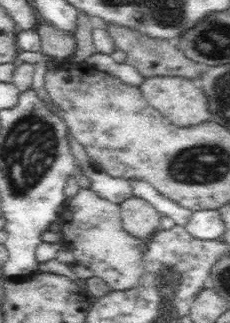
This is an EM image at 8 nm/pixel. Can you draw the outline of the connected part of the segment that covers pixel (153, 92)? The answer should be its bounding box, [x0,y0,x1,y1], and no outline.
[138,77,212,127]

